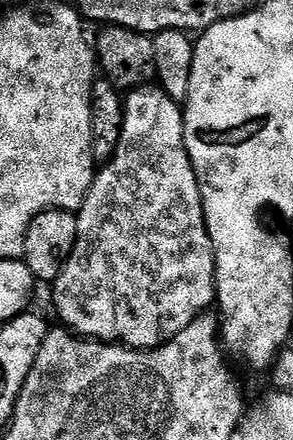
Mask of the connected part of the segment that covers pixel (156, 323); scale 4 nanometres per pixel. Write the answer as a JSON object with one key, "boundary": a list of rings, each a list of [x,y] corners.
{"boundary":[[[142,87],[134,89],[125,97],[125,118],[123,119],[123,135],[119,139],[119,147],[115,155],[105,165],[96,170],[93,186],[85,197],[81,208],[76,210],[77,238],[71,255],[56,281],[52,282],[53,305],[61,316],[60,324],[78,337],[103,341],[106,345],[123,345],[127,349],[157,349],[166,345],[175,335],[183,331],[196,317],[206,312],[208,305],[214,304],[217,295],[217,276],[215,275],[215,251],[211,243],[211,235],[207,231],[207,223],[203,215],[203,199],[199,191],[199,183],[195,175],[193,161],[187,155],[185,146],[185,118],[178,102],[171,100],[160,87]]]}

